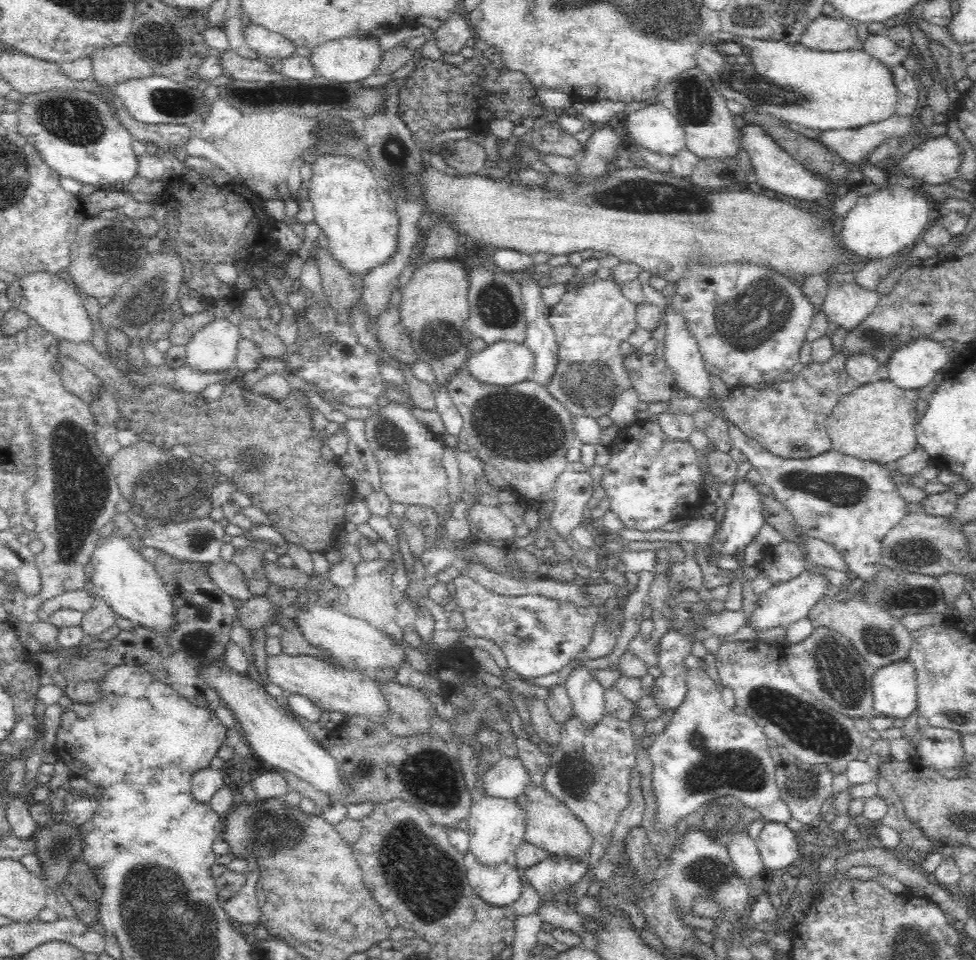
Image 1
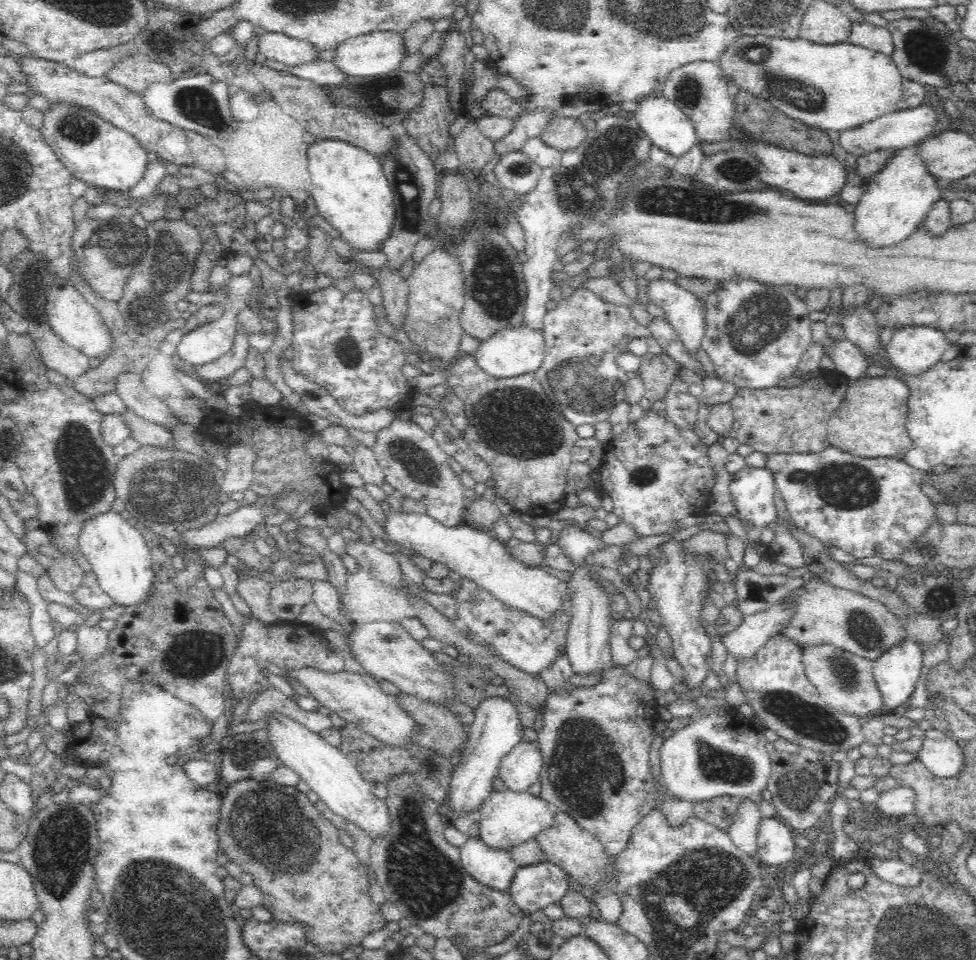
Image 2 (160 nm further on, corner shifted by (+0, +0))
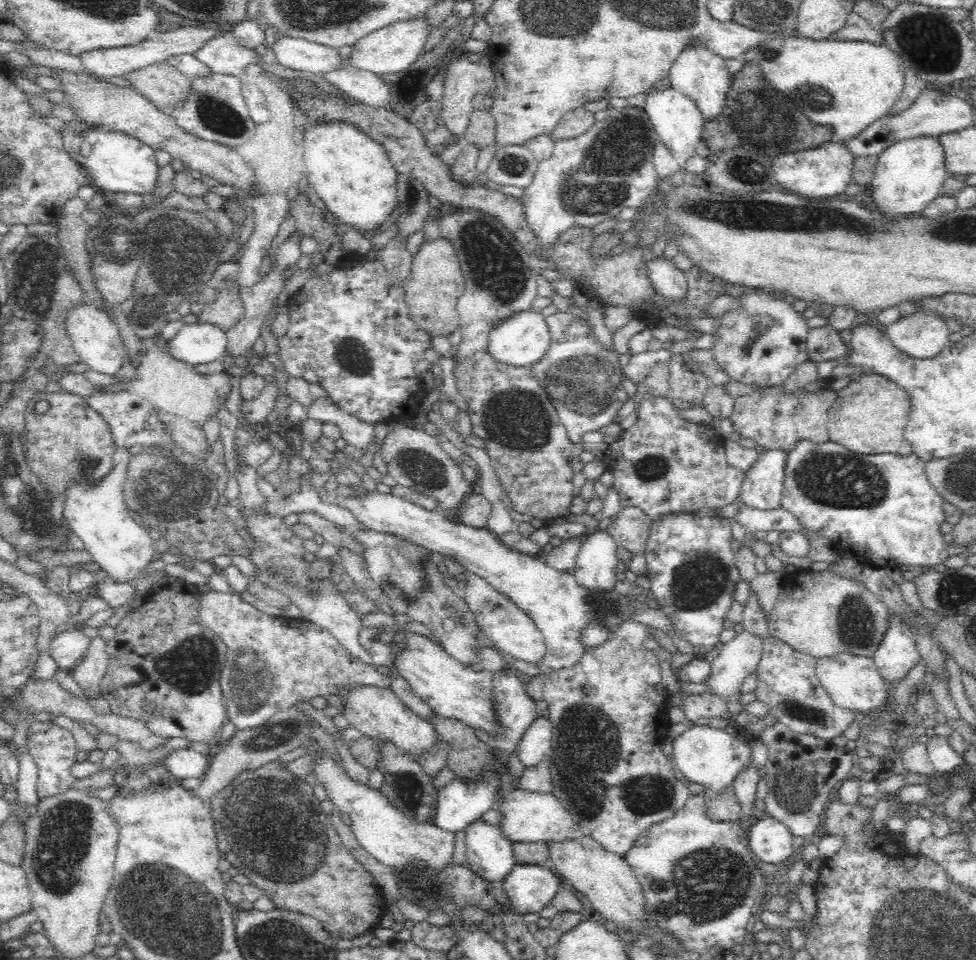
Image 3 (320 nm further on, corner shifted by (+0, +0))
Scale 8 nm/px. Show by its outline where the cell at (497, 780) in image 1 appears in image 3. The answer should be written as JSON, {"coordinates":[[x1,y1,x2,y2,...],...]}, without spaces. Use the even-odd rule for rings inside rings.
{"coordinates":[[537,715,519,743,516,758,525,770,545,762,551,751,552,730,547,715]]}

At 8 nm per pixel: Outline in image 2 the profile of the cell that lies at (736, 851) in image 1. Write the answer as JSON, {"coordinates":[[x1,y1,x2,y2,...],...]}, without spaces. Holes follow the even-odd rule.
{"coordinates":[[742,800,729,826,728,834,734,846,749,858,758,855,757,832,761,820,759,805]]}

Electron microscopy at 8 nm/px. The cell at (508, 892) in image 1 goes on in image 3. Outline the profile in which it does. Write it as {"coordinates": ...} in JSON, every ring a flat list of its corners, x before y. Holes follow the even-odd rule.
{"coordinates":[[485,817,469,823,464,832,466,848,464,856,466,856,465,864,467,867,482,879,492,883,503,883,517,863,512,850,512,842,503,838,499,834,498,827,494,824,488,824]]}

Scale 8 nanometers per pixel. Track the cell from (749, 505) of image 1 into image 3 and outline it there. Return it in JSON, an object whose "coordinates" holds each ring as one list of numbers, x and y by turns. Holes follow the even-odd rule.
{"coordinates":[[764,450,760,453,743,474,737,498,746,506,758,510,781,507,786,453,783,450]]}

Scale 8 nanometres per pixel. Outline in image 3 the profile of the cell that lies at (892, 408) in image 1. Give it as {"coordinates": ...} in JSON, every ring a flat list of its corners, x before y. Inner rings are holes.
{"coordinates":[[880,374,852,377,848,385,837,392,837,405,828,419,830,441,858,454,895,454,908,456,911,444,903,435,909,419,910,396,893,380]]}

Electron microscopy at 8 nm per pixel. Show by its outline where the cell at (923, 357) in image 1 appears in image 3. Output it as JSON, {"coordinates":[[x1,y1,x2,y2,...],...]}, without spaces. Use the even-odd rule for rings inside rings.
{"coordinates":[[916,311,888,326,885,333,899,351,920,360,938,356,951,343,945,321,929,312]]}

